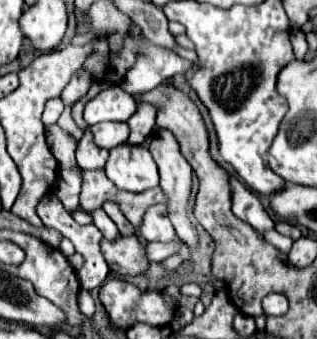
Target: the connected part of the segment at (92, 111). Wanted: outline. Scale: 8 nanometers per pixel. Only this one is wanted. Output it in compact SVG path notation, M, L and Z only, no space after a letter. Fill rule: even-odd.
M111 86L101 90L93 100L85 106L85 122L89 126L99 124L103 120L127 122L137 110L135 98L125 92L121 86Z

